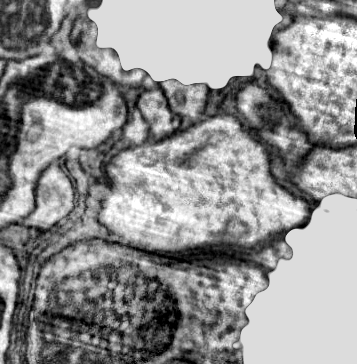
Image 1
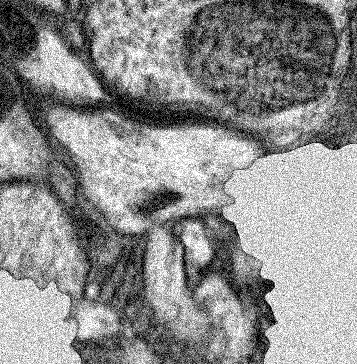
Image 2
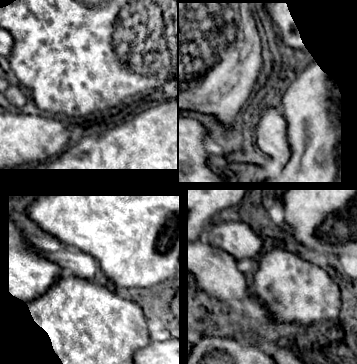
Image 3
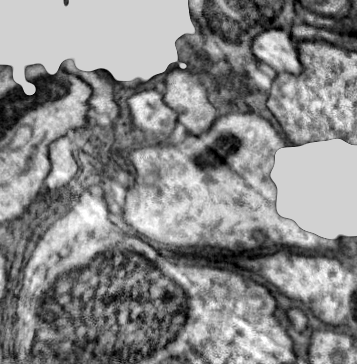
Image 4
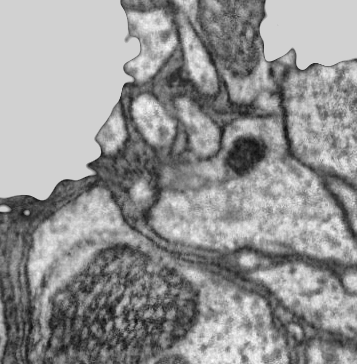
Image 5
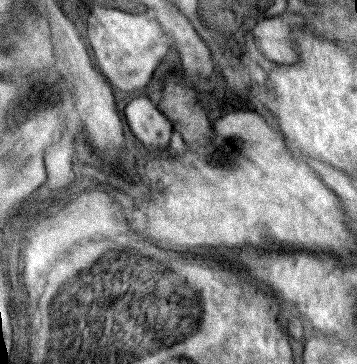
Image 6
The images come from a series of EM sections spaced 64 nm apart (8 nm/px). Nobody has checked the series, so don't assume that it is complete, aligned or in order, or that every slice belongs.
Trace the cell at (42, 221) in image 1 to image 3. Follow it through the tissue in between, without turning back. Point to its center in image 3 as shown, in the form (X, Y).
(270, 133)

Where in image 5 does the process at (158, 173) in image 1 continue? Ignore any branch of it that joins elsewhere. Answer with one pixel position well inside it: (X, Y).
(254, 195)

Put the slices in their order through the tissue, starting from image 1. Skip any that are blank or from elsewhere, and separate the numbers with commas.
1, 2, 3, 4, 6, 5

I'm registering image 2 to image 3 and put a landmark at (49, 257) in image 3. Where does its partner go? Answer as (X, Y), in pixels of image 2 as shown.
(32, 148)

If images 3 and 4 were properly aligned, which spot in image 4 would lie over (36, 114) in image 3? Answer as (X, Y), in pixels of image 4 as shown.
(281, 288)

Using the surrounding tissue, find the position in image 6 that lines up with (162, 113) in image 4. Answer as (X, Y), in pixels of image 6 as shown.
(158, 122)

